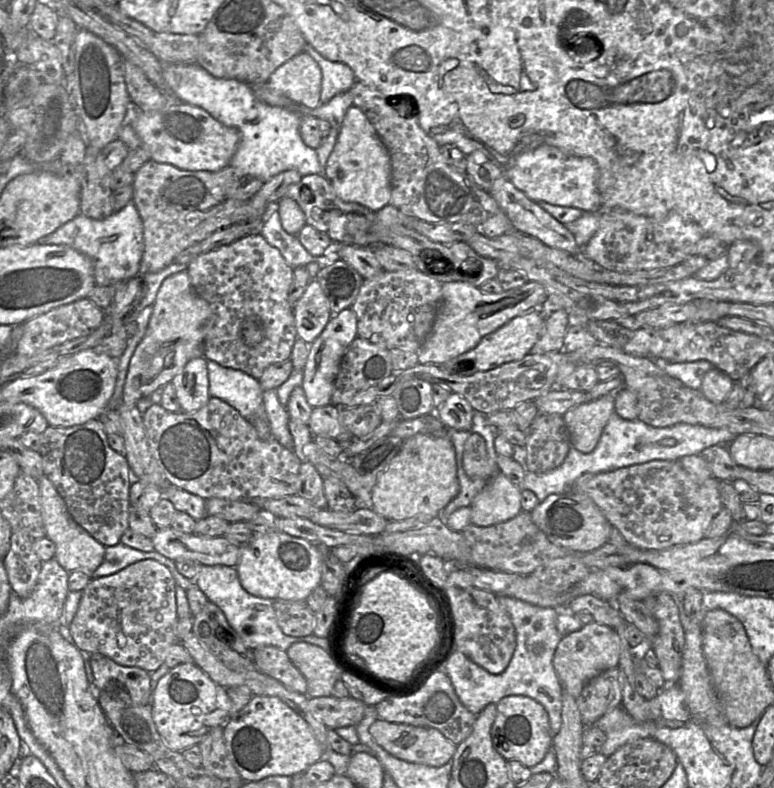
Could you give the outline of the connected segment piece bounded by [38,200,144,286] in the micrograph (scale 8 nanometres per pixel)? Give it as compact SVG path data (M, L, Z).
M132 200L121 210L101 220L79 213L74 219L42 238L38 243L67 245L86 255L93 264L95 283L100 286L113 286L139 274L144 252L143 222Z

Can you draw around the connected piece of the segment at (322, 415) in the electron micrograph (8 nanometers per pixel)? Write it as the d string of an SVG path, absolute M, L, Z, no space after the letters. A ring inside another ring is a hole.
M333 405L314 407L307 425L314 436L326 436L338 443L349 443L354 436L341 423L339 408Z

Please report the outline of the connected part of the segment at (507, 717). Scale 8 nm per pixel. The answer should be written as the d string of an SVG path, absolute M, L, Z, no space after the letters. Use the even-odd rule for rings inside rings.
M507 696L497 704L497 715L491 728L493 746L508 762L519 761L523 766L532 768L543 761L553 748L549 716L545 708L527 696Z

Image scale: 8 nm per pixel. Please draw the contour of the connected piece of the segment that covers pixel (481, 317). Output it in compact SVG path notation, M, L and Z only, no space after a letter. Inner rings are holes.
M536 281L500 293L484 293L466 282L442 283L441 303L432 329L417 352L418 363L438 365L466 353L511 319L539 308L546 296L545 288Z

